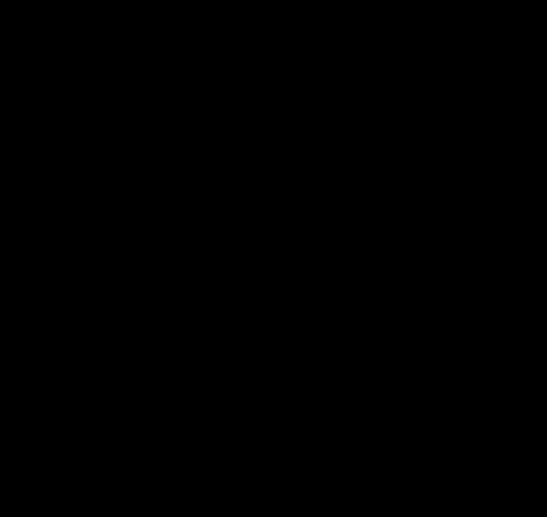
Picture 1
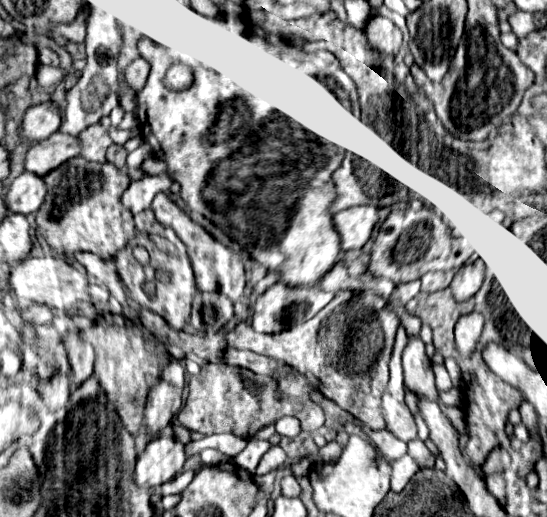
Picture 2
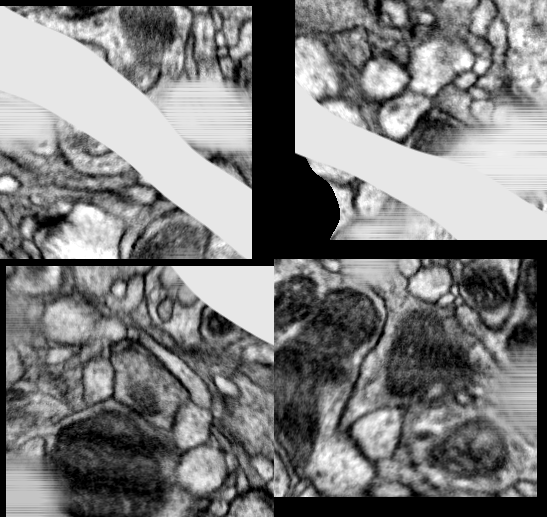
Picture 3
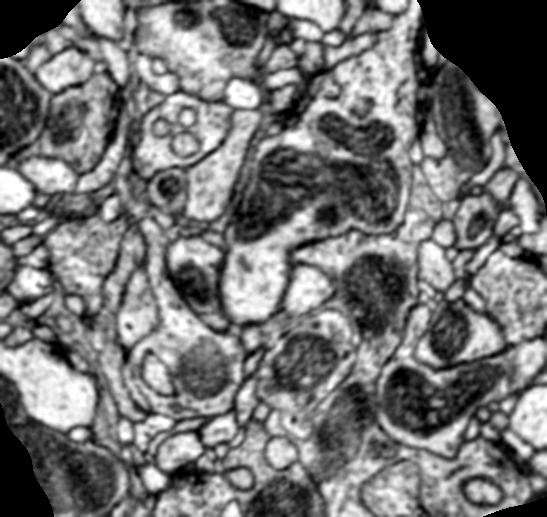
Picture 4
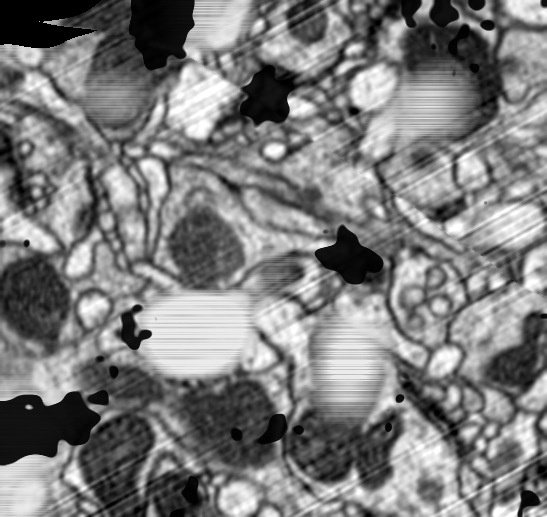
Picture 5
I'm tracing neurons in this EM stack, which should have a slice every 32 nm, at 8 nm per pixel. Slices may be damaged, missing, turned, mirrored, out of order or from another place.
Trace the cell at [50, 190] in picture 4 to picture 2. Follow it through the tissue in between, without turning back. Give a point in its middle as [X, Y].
[163, 403]

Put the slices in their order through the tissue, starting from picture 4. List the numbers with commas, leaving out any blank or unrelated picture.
4, 3, 5, 2

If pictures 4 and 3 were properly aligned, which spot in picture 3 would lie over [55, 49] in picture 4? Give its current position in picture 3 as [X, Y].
[77, 379]

